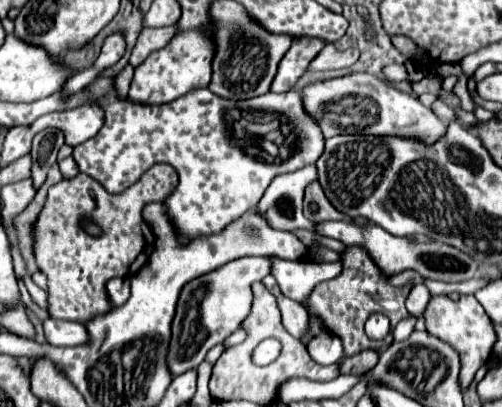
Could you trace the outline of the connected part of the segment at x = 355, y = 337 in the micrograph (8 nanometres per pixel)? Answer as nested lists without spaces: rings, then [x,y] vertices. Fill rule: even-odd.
[[[360,245],[346,247],[340,253],[340,261],[342,261],[342,273],[326,283],[316,285],[302,305],[308,307],[312,315],[320,317],[324,321],[324,327],[330,333],[340,337],[342,347],[344,347],[344,357],[352,357],[352,355],[360,353],[362,349],[388,347],[392,343],[392,335],[388,335],[382,341],[372,341],[364,335],[364,323],[372,313],[384,313],[386,317],[390,317],[390,327],[396,327],[396,323],[408,315],[404,301],[410,293],[410,285],[394,287],[390,283],[390,277],[374,263],[374,259],[368,255],[368,251]],[[394,297],[396,297],[396,311],[388,311],[384,305]]]

